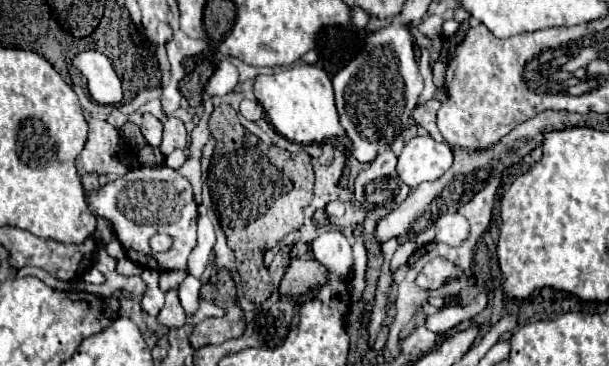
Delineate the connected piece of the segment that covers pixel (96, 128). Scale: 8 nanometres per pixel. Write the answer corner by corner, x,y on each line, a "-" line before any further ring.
91,118
89,120
89,140
85,150
77,158
77,172
97,172
97,174
127,174
129,170
117,158
123,154
123,144
119,130
109,122

